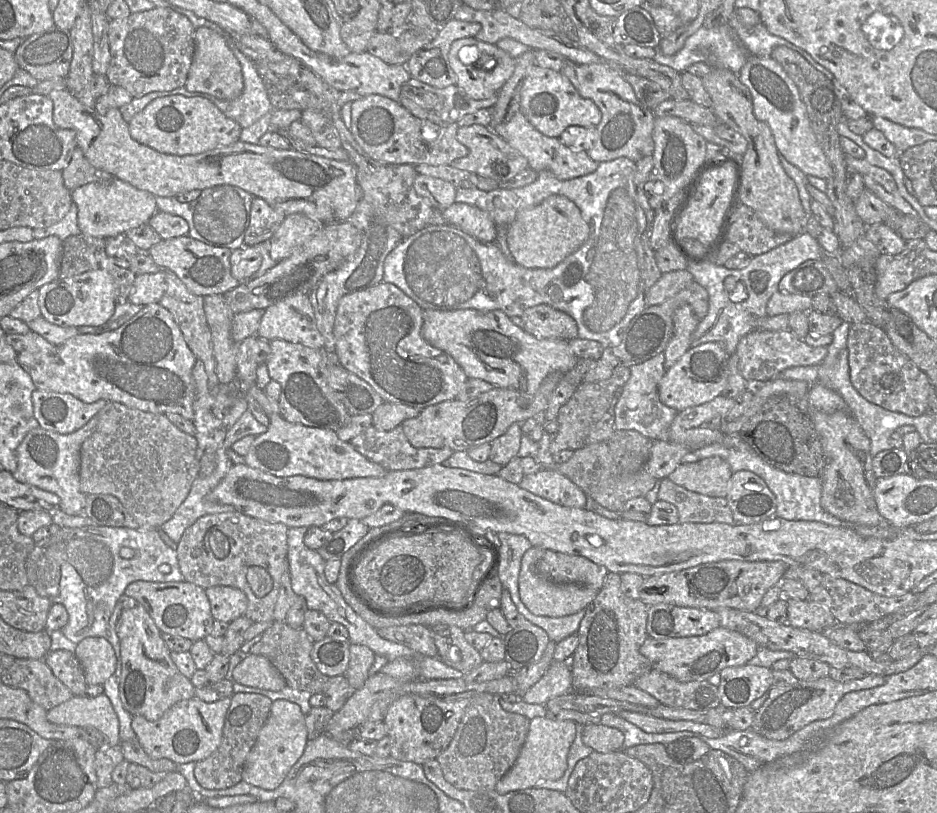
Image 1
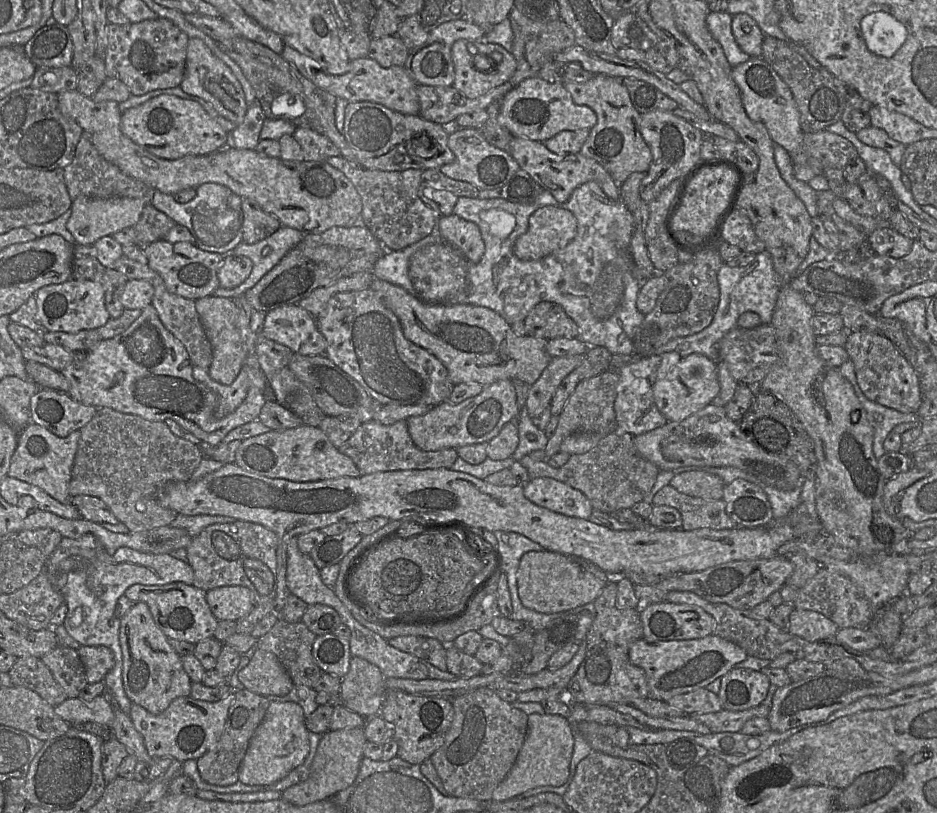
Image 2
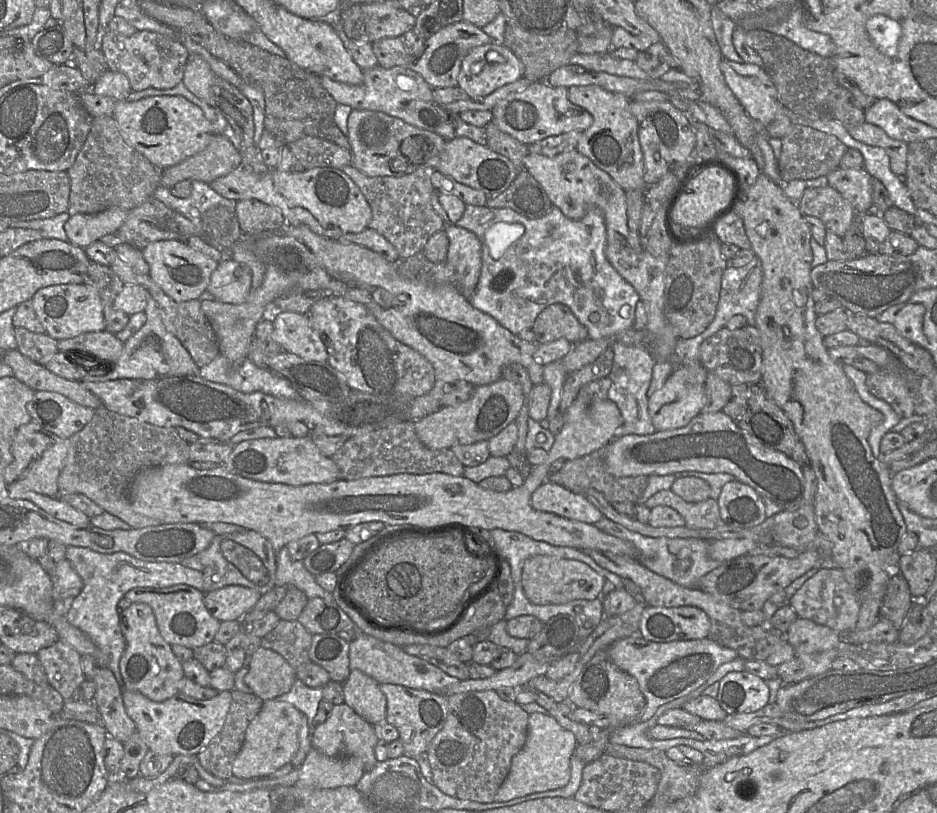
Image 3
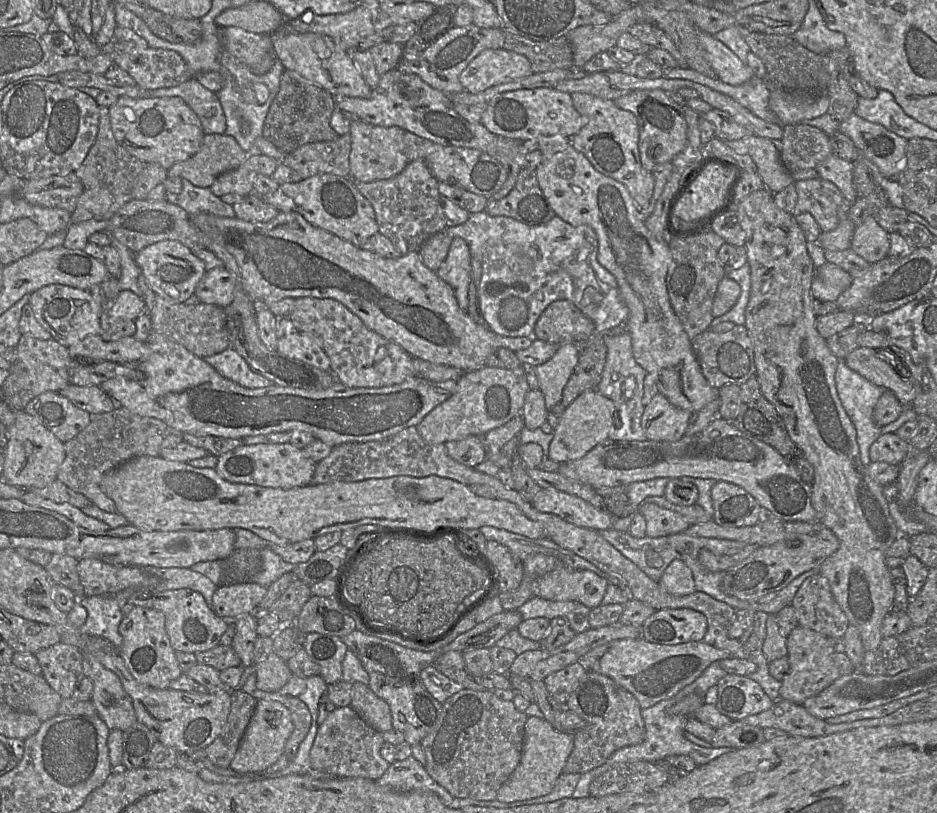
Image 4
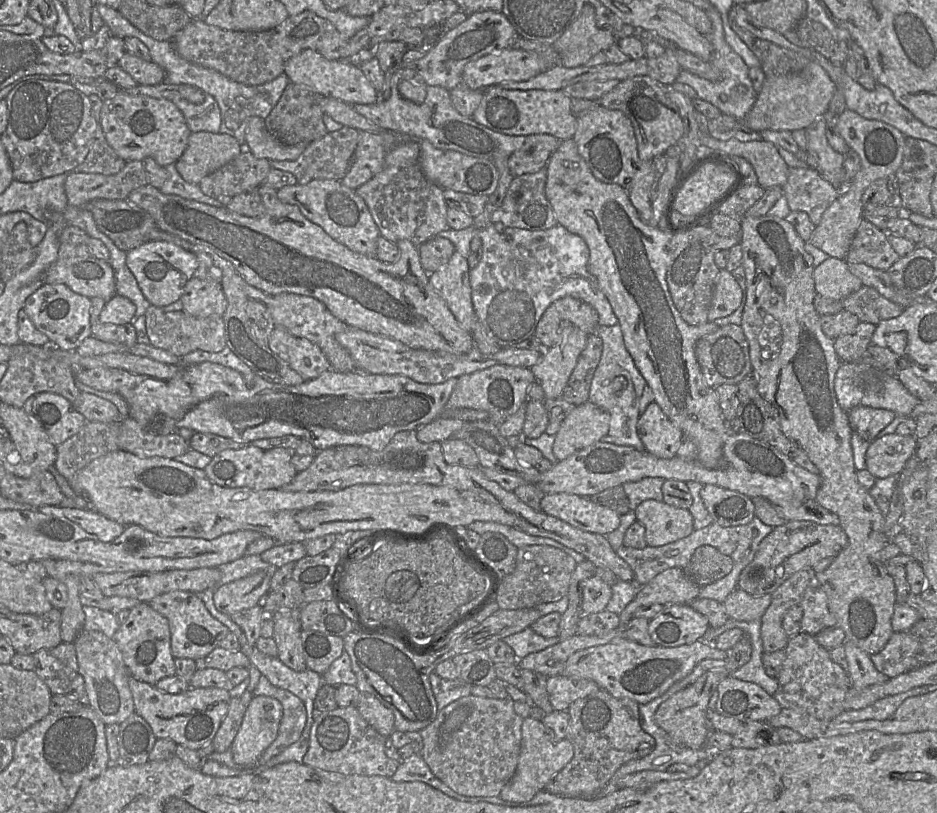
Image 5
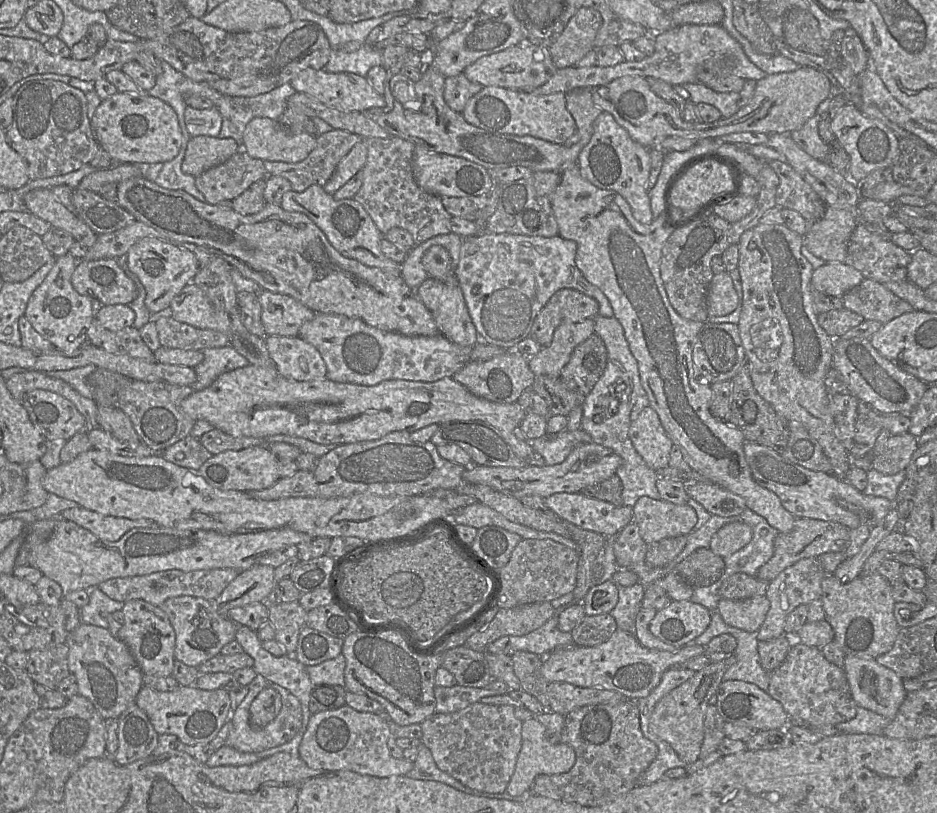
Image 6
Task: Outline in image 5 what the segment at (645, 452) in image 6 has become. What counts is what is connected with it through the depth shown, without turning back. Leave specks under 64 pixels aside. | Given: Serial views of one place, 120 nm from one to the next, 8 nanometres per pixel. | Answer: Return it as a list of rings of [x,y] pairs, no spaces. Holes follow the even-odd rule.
[[[655,401],[640,415],[636,429],[646,452],[663,459],[676,456],[683,431],[665,415]]]

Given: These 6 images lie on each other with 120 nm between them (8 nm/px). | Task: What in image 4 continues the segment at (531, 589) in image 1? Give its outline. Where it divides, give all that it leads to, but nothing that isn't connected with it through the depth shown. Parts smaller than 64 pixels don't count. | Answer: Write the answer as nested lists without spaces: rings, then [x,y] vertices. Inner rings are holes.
[[[566,566],[546,573],[537,579],[537,595],[552,601],[576,601],[593,609],[602,604],[608,581],[590,570],[574,570]]]

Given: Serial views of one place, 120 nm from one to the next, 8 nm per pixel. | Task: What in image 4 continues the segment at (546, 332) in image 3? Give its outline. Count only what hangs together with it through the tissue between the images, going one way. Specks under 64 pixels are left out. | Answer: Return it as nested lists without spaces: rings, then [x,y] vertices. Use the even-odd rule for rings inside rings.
[[[556,300],[550,303],[538,318],[534,327],[533,338],[555,345],[567,342],[584,344],[594,334],[596,334],[595,325],[590,318],[569,300]]]

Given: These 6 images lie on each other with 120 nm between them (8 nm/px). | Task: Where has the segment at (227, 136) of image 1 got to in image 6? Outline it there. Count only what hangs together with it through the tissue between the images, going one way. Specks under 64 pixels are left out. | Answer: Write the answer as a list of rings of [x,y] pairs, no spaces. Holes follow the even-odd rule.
[[[119,92],[101,101],[90,120],[94,136],[115,163],[157,164],[175,158],[182,133],[173,108],[147,92]]]

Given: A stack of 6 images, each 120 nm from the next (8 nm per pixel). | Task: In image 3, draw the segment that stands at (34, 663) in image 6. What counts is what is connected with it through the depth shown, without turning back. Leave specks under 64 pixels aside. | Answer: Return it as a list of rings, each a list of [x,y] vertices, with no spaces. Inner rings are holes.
[[[58,640],[37,653],[48,678],[65,701],[72,698],[74,690],[85,680],[81,665],[81,654],[72,646]]]

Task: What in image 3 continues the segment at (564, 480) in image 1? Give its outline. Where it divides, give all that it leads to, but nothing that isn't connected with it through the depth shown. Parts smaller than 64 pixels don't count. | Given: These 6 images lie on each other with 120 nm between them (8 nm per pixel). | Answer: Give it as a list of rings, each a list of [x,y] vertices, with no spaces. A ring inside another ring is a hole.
[[[550,481],[544,482],[532,493],[530,504],[538,511],[587,524],[594,524],[604,517],[583,494],[574,493]]]

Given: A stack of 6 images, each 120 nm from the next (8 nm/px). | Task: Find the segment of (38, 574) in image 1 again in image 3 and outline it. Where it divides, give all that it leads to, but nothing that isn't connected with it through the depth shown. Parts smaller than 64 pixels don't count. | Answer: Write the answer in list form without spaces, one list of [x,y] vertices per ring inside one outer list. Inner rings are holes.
[[[67,546],[66,559],[83,581],[80,593],[74,597],[66,614],[67,621],[84,632],[103,653],[102,666],[110,669],[123,692],[123,679],[119,661],[125,649],[125,639],[120,629],[120,613],[117,604],[125,593],[133,588],[163,588],[186,584],[203,592],[201,571],[174,562],[150,562],[125,552],[102,554],[86,547]]]

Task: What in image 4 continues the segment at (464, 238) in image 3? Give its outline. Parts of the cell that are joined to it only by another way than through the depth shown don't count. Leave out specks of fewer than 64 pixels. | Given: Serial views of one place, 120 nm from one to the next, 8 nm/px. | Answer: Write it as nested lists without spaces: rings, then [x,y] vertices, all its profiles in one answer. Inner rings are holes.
[[[452,239],[446,259],[436,271],[437,275],[454,290],[459,307],[467,312],[468,285],[471,276],[471,254],[464,239]]]

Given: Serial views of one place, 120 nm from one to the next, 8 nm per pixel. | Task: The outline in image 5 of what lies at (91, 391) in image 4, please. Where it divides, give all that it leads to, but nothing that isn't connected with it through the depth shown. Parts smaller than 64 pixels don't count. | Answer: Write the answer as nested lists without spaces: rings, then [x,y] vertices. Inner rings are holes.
[[[81,392],[72,405],[90,422],[110,423],[122,420],[117,407],[112,402],[94,394]]]

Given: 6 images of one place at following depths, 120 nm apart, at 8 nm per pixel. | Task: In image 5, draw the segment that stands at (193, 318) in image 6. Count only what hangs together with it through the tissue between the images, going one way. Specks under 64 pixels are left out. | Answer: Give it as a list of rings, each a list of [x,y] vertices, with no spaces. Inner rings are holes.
[[[192,277],[179,299],[183,311],[195,317],[223,316],[228,302],[219,282]]]

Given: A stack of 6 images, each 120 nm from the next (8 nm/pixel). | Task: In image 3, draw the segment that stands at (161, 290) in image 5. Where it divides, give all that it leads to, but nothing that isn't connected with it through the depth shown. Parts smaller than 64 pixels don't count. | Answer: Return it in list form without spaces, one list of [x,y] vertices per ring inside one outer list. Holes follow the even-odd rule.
[[[180,240],[150,243],[142,253],[149,266],[151,279],[176,302],[198,299],[207,291],[211,274],[218,267],[218,262]]]

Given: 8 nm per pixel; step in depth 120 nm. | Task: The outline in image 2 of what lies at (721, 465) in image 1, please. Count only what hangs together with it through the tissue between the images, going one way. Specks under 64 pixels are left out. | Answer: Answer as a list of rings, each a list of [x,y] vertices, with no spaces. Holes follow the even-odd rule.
[[[704,469],[675,474],[670,485],[680,493],[705,500],[722,499],[725,487],[720,477]]]

